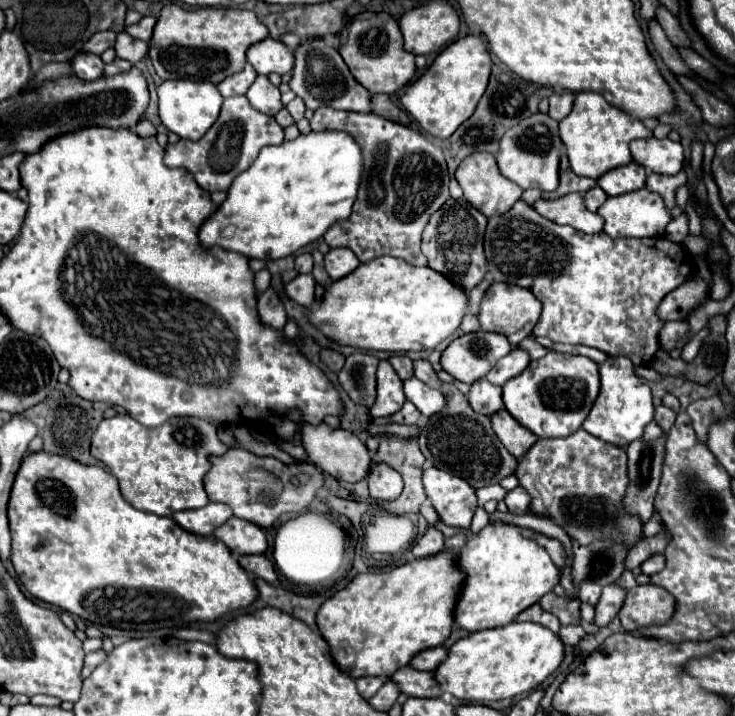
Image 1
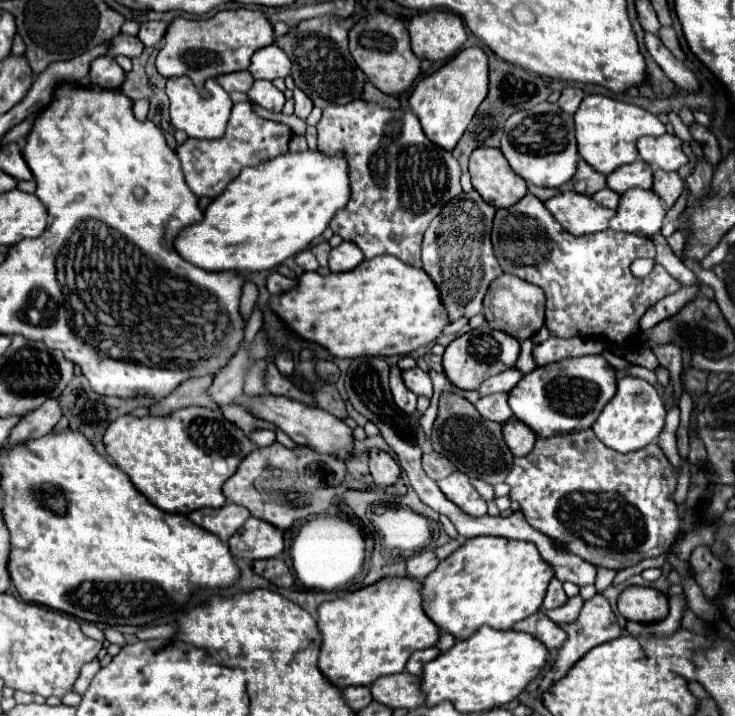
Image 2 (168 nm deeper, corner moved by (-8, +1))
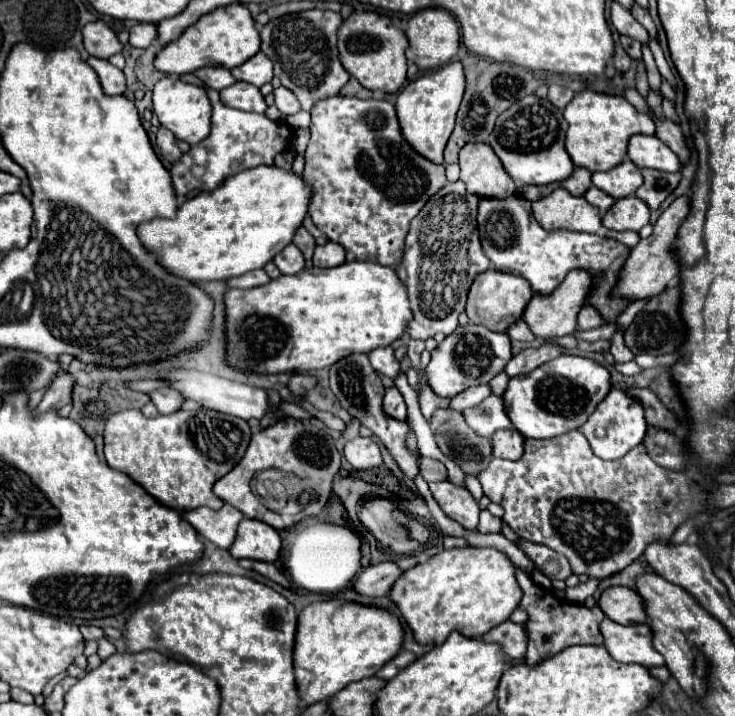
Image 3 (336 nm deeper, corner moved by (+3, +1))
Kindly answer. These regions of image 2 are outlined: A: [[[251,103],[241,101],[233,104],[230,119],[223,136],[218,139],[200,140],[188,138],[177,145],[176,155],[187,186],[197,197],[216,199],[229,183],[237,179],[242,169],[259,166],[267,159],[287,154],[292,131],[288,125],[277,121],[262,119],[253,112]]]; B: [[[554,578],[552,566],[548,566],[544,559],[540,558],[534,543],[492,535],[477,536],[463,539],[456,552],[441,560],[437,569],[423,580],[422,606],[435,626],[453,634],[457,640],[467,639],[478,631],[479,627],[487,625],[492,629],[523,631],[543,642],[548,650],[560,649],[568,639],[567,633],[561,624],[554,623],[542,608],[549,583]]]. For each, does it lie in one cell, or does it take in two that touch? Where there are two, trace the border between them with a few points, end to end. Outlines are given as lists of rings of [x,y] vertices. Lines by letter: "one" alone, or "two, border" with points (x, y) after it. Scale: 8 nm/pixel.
A: one
B: two, border (542, 608), (519, 620), (512, 628)

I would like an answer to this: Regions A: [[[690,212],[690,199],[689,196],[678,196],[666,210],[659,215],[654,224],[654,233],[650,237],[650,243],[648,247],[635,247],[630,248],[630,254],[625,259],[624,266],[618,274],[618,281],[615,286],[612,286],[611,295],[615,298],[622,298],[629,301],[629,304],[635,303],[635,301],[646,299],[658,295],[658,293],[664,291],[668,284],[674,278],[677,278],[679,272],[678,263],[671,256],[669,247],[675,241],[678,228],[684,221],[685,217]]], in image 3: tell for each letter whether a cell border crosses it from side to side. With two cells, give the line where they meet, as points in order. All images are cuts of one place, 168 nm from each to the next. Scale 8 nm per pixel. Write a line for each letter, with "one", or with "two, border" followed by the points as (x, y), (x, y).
A: one

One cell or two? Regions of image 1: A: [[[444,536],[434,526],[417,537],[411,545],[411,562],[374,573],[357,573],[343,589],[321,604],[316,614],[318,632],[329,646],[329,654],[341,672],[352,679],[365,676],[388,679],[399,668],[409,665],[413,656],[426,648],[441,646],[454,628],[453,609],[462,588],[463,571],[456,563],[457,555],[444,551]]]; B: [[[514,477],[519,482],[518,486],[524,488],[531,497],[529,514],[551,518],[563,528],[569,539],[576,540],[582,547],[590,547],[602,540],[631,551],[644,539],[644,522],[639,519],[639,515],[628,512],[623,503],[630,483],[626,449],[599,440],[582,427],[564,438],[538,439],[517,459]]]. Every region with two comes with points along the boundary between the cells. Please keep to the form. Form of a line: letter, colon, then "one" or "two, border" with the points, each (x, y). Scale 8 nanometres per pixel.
A: two, border (443, 551), (441, 550), (429, 558), (411, 558)
B: one

